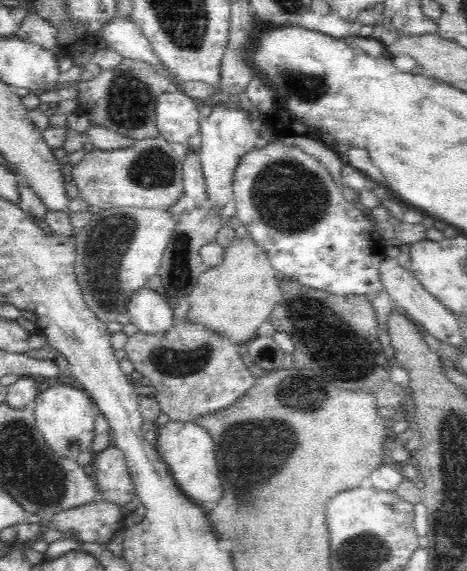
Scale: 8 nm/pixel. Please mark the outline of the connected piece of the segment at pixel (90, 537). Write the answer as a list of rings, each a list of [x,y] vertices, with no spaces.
[[[102,499],[59,512],[50,518],[49,524],[51,528],[64,533],[64,538],[80,543],[108,544],[110,540],[117,539],[120,520],[120,505]]]

